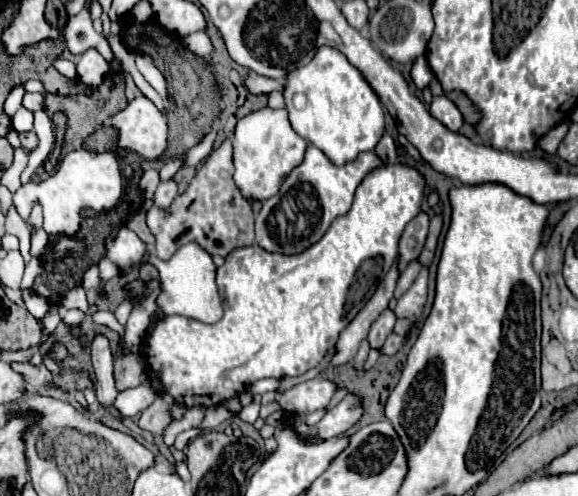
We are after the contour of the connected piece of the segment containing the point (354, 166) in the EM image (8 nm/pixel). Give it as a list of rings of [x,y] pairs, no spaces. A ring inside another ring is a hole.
[[[308,145],[304,159],[282,183],[278,197],[264,201],[256,215],[256,243],[266,251],[278,251],[284,255],[296,255],[314,245],[330,227],[330,223],[346,215],[354,201],[358,185],[368,173],[382,167],[384,161],[374,153],[360,153],[354,161],[336,167],[316,145]]]

